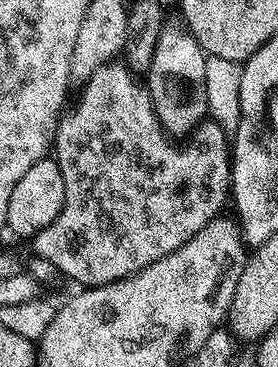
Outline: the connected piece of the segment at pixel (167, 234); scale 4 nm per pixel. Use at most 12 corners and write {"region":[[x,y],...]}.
{"region":[[126,64],[64,112],[57,219],[34,252],[79,287],[220,216],[232,150],[166,141]]}

